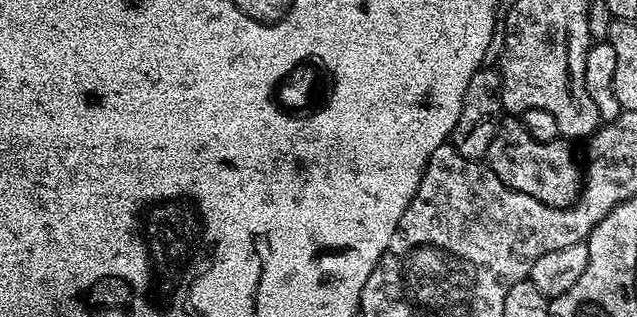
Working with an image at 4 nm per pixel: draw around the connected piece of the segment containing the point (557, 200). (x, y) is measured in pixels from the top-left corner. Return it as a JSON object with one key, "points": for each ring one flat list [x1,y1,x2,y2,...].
{"points":[[506,117,499,125,489,145,487,165,490,170,515,192,523,192,551,208,570,206,581,194,583,170,569,151,565,140,540,142,523,128,520,117]]}

